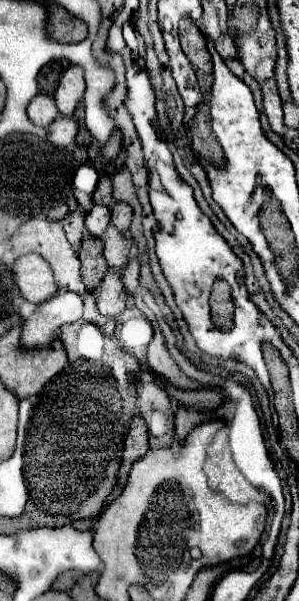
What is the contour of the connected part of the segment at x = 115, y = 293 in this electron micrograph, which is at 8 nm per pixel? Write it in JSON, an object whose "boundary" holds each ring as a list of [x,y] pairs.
{"boundary":[[[109,270],[105,274],[105,278],[101,280],[101,288],[95,292],[95,304],[97,310],[109,318],[115,318],[117,314],[121,314],[127,308],[129,296],[121,284],[121,276],[119,272]]]}

